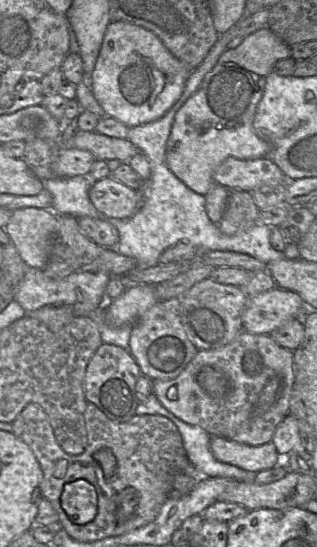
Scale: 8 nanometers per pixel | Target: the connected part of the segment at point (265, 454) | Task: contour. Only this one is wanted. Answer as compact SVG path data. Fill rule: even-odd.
M212 436L210 450L216 460L256 474L274 468L283 459L272 442L261 446L249 446L226 438Z

